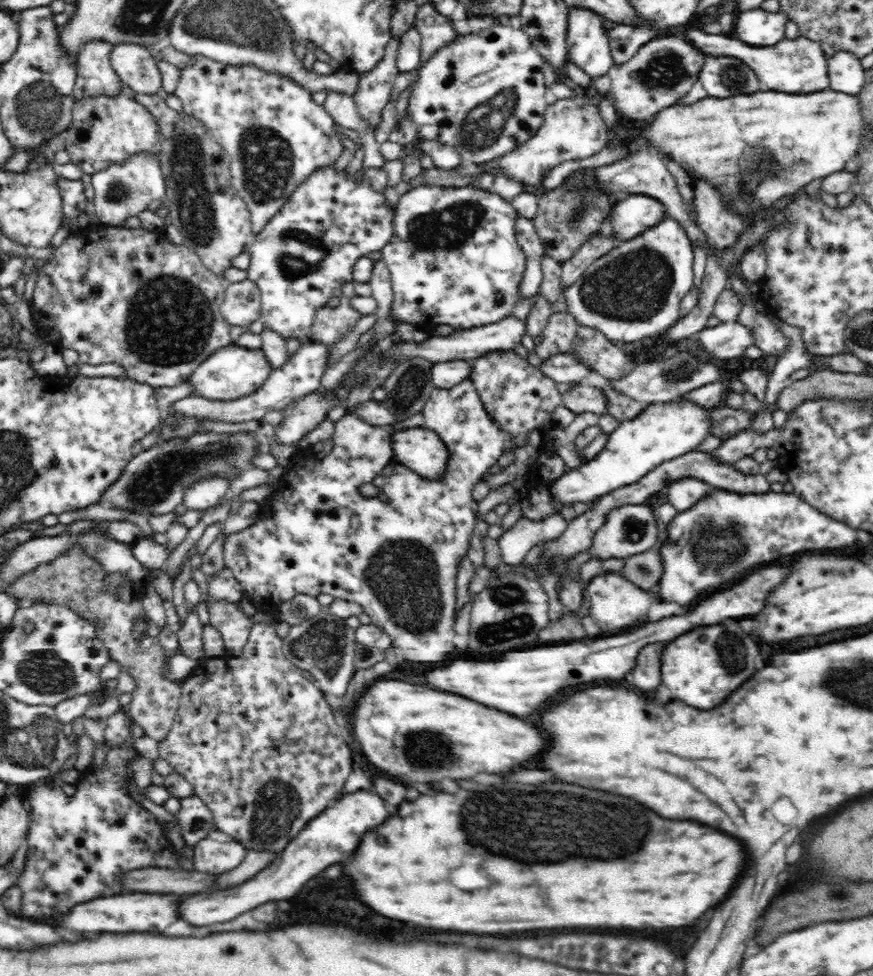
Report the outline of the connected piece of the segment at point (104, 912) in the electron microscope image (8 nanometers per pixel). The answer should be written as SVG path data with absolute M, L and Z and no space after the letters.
M120 894L110 898L95 898L76 904L56 924L78 932L164 932L178 920L178 898L156 894Z

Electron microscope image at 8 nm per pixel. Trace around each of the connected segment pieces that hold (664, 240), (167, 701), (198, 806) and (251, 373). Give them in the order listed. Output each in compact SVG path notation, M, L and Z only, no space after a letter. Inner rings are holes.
M665 215L664 220L660 220L660 224L645 229L638 236L631 238L630 240L620 242L616 248L608 251L604 256L593 260L593 263L578 277L577 281L574 281L564 292L565 298L565 310L574 316L574 320L578 325L587 328L592 328L598 333L602 333L608 340L615 342L621 341L622 343L632 343L643 338L655 338L666 333L679 319L680 304L683 296L691 290L692 283L692 263L694 260L694 246L691 244L688 235L684 232L684 229L674 220L672 217Z
M70 547L67 551L60 553L56 558L53 558L49 563L38 565L27 573L22 573L14 582L11 582L5 592L19 600L21 607L32 606L34 603L44 604L63 604L64 607L74 611L80 615L82 619L87 619L93 622L96 626L97 637L102 641L102 644L108 649L111 660L116 660L121 666L121 670L127 672L135 680L135 689L132 690L132 701L128 703L128 714L132 722L138 724L145 730L145 734L154 738L154 740L163 741L163 738L171 729L175 719L175 714L178 710L182 689L179 683L174 683L166 679L162 675L162 669L165 665L164 647L160 645L157 637L149 636L146 633L139 641L134 637L134 622L137 619L146 619L146 612L142 604L142 591L151 580L151 571L146 581L138 584L133 584L130 579L122 573L106 573L102 563L98 563L94 557L88 555L88 551L84 547ZM122 584L132 584L133 586L133 602L125 602L116 597L116 590Z
M198 795L180 799L180 811L176 813L176 821L182 832L186 846L194 846L205 840L210 832L217 830L213 813Z
M232 343L226 348L216 350L208 360L204 360L187 381L197 397L214 401L232 401L257 392L272 372L273 369L261 349L249 350Z

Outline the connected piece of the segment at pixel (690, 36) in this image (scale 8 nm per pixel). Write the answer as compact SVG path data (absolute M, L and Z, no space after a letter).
M691 27L682 30L664 29L662 36L679 36L686 38L704 55L736 57L743 60L759 78L762 91L787 92L788 94L808 94L811 92L830 89L827 73L827 60L820 48L820 43L810 40L804 35L795 39L784 37L780 42L767 47L755 47L723 34L709 34L704 28Z

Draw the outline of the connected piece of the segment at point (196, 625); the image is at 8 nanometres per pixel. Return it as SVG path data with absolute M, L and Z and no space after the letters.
M197 610L190 611L188 618L181 624L177 632L180 654L193 659L205 657L203 625L204 619L198 615Z

